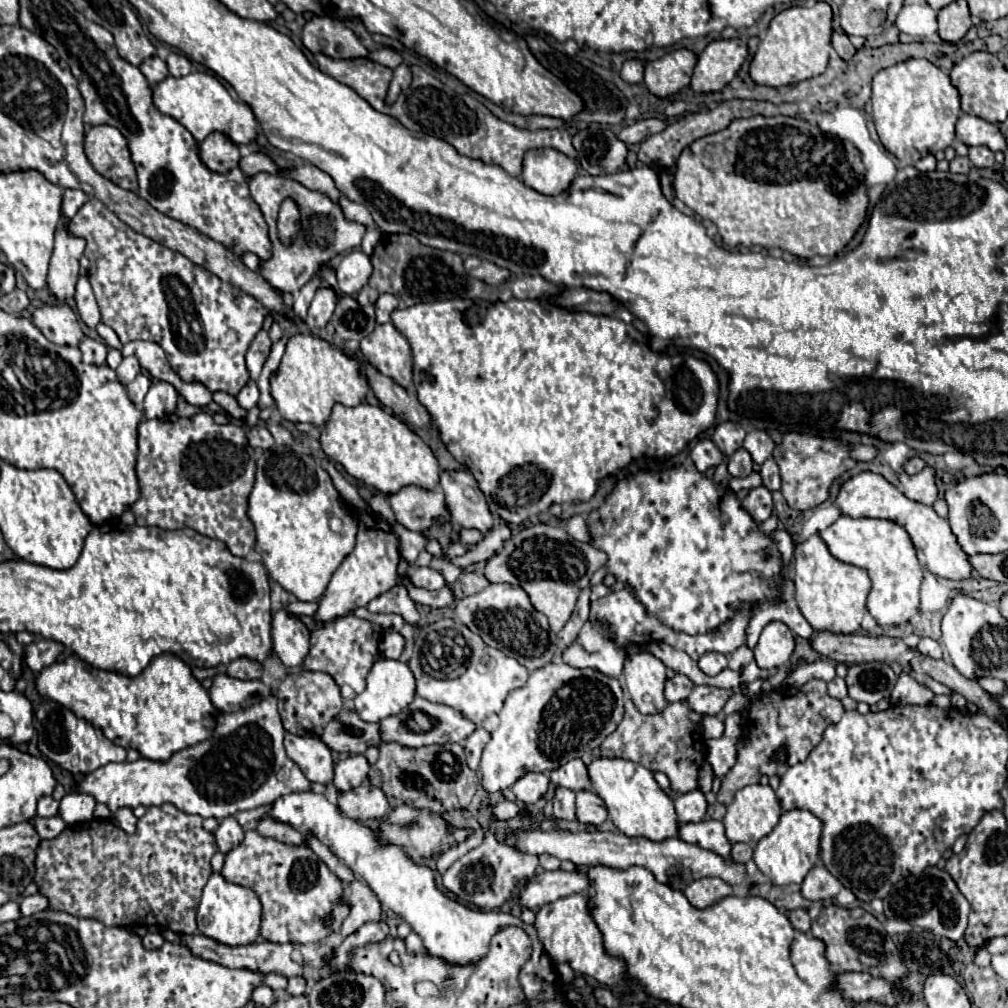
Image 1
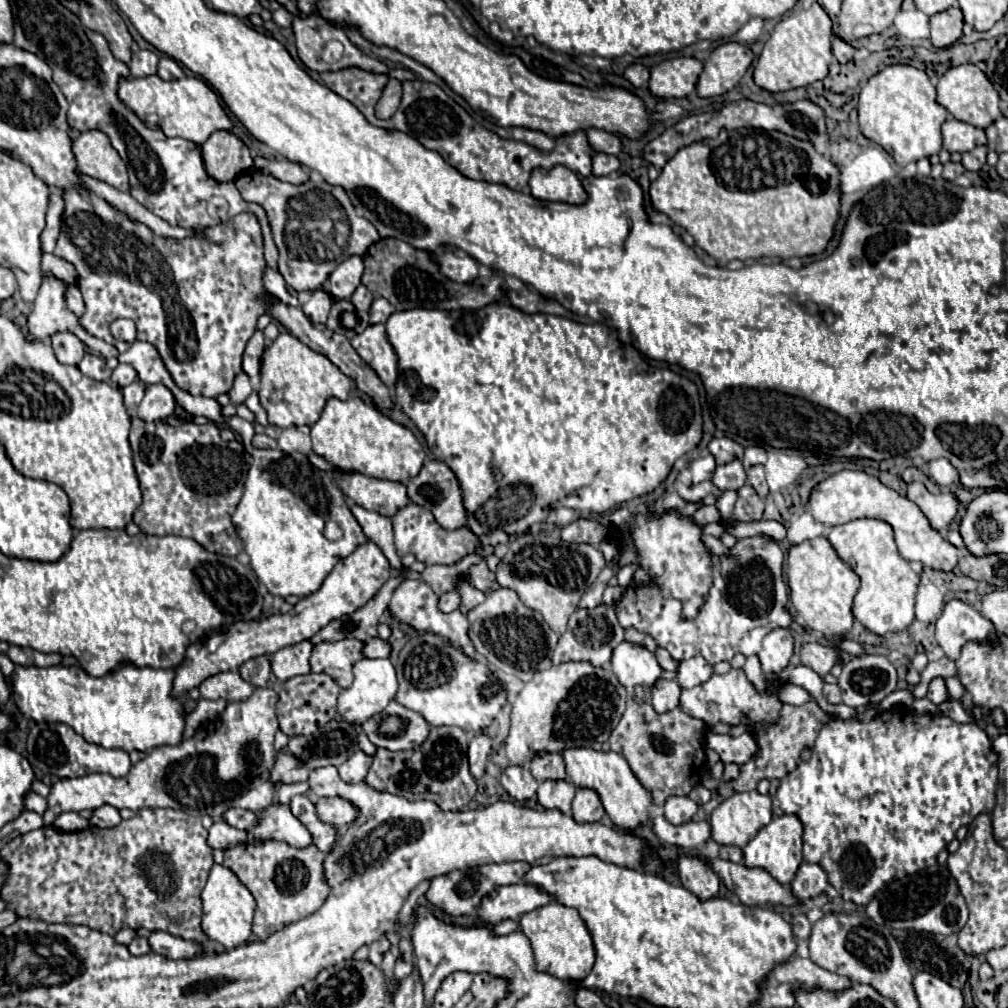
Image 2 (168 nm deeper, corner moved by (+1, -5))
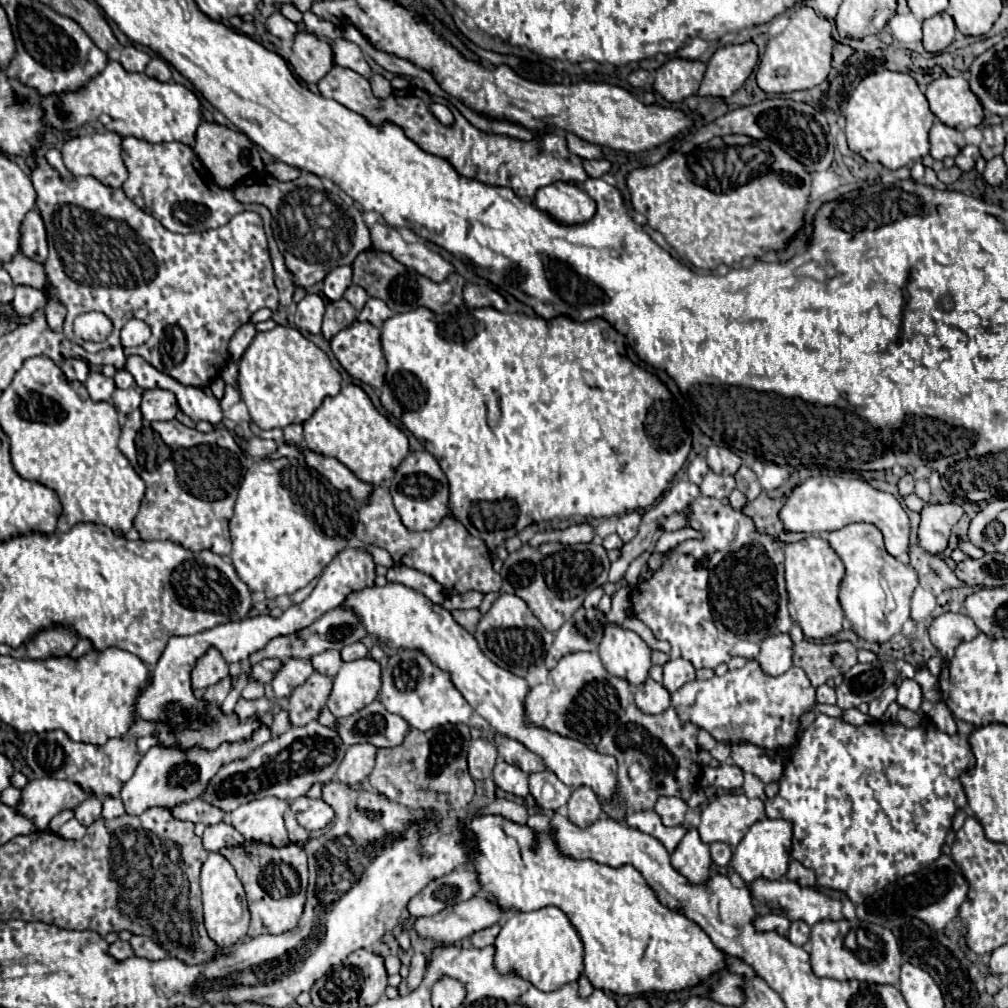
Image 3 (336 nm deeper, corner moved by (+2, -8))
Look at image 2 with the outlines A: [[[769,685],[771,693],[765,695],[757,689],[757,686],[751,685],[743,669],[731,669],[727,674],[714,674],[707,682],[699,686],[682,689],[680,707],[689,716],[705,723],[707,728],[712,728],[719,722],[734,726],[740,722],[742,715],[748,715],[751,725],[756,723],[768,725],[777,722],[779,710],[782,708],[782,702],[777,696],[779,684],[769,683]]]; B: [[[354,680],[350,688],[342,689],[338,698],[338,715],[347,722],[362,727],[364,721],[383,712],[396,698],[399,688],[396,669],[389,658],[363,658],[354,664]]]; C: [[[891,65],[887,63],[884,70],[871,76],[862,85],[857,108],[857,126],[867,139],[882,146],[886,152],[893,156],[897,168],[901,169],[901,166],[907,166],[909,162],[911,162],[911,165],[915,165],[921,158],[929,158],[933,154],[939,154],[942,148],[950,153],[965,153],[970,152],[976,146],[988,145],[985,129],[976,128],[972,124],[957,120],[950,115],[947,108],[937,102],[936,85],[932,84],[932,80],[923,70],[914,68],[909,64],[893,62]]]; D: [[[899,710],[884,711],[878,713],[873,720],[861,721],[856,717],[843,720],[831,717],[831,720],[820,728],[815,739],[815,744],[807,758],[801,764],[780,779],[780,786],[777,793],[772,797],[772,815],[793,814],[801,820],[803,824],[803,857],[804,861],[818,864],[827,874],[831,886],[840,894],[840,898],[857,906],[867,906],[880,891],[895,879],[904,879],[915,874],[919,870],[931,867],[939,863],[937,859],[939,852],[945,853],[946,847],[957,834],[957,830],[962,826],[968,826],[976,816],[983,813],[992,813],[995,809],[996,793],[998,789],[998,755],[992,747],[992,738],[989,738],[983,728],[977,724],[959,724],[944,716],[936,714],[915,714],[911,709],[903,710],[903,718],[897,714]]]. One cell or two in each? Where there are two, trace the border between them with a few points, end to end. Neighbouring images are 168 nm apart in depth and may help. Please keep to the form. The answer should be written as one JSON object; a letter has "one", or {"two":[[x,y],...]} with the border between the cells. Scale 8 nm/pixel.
{"A":"one","B":"one","C":{"two":[[950,115],[941,127],[943,147]]},"D":"one"}

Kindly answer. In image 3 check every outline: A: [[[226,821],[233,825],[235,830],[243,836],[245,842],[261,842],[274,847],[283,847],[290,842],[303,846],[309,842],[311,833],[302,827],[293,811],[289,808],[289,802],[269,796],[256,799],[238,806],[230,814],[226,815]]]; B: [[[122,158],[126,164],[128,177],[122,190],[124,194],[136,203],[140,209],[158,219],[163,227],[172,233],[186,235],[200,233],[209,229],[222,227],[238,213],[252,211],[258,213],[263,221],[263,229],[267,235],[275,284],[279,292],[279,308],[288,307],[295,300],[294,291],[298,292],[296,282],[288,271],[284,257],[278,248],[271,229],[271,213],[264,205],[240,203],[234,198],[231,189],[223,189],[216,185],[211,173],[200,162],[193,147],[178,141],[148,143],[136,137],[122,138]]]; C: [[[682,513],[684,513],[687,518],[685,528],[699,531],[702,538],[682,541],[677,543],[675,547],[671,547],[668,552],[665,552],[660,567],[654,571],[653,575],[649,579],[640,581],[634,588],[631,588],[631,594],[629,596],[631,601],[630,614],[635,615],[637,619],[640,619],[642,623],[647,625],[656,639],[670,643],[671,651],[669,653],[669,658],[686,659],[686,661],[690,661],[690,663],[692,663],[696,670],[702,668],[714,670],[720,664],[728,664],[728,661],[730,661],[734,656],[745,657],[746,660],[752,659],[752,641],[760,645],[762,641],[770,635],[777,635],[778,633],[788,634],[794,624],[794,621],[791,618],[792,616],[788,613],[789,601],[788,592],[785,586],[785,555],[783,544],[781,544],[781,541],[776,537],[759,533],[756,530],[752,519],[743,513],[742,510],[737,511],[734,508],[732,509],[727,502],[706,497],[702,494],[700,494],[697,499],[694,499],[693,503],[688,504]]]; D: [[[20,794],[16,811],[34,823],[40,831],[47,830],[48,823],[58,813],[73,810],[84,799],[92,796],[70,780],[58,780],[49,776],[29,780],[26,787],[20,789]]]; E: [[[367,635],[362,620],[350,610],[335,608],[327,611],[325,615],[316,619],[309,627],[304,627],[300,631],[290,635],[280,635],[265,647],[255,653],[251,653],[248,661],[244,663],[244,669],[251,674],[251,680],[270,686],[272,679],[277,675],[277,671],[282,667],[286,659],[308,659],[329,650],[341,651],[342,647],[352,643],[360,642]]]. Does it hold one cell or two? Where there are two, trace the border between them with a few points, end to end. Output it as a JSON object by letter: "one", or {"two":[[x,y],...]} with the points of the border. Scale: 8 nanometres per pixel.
{"A":{"two":[[288,808],[283,812],[282,818],[291,841]]},"B":"one","C":"one","D":"one","E":{"two":[[283,661],[277,657],[266,657],[246,669]]}}

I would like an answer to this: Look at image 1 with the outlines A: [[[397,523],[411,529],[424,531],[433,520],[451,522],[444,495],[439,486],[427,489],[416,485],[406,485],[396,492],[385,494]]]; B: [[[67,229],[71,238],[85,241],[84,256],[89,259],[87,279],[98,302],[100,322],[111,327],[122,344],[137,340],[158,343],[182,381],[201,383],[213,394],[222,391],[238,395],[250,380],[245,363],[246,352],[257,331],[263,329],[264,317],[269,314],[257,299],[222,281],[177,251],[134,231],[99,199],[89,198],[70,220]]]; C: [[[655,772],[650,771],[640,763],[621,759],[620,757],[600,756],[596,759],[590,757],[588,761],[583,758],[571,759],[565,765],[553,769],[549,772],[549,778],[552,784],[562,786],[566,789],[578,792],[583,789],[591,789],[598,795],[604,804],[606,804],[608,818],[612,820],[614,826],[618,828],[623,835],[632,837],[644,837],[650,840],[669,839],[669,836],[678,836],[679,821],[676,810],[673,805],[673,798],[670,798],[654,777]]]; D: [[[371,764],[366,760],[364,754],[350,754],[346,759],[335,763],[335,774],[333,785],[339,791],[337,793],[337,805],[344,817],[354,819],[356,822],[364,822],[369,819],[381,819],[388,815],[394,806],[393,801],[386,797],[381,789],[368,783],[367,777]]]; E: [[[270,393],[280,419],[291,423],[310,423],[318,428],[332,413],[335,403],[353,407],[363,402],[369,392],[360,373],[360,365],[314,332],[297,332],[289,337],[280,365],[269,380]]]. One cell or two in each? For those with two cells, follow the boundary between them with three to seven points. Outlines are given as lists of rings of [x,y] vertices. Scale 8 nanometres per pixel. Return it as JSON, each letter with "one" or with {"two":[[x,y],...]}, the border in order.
{"A":"one","B":"one","C":{"two":[[586,761],[585,766],[591,788]]},"D":{"two":[[367,783],[365,782],[339,792]]},"E":"one"}

